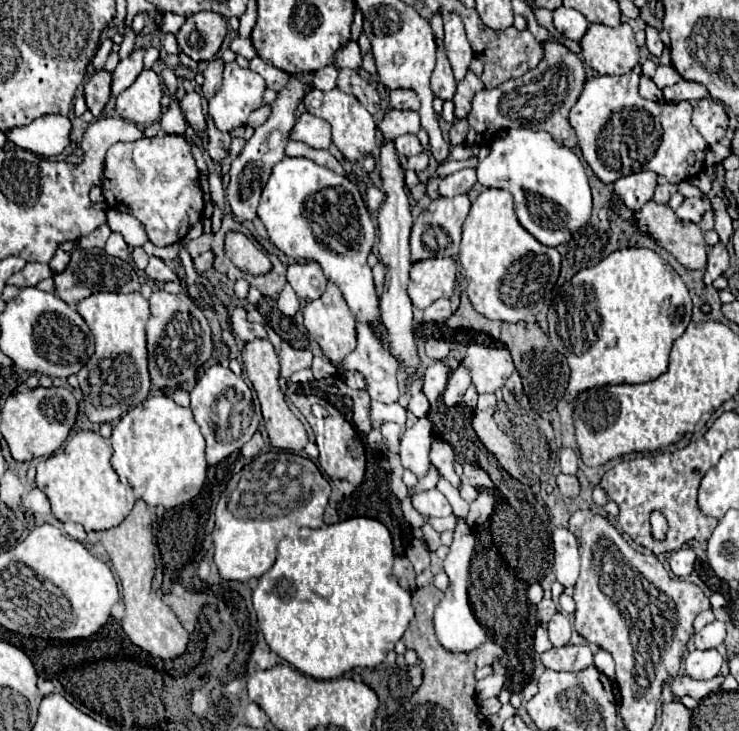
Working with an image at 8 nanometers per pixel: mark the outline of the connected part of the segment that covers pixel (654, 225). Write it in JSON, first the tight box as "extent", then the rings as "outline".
{"extent":[637,201,707,269],"outline":[[[647,201],[641,211],[637,211],[639,219],[639,231],[647,237],[651,237],[659,247],[669,251],[677,261],[689,269],[705,269],[707,265],[707,243],[703,239],[703,233],[697,223],[683,223],[675,211],[669,205],[659,205],[655,201]]]}

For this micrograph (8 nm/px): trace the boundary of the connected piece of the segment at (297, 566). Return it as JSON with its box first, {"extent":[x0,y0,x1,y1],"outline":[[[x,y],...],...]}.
{"extent":[253,517,413,679],"outline":[[[353,517],[353,519],[345,519],[333,525],[323,525],[319,529],[299,529],[295,535],[285,537],[279,547],[277,547],[277,561],[275,565],[259,579],[257,589],[253,591],[253,607],[257,611],[257,621],[259,627],[263,629],[263,635],[271,647],[271,651],[275,651],[281,659],[285,659],[289,665],[293,665],[295,669],[299,669],[301,673],[307,673],[315,679],[331,679],[331,677],[341,677],[343,673],[355,669],[355,667],[377,667],[385,655],[389,651],[395,649],[395,643],[403,637],[411,617],[413,617],[413,607],[411,607],[411,593],[401,589],[399,583],[395,581],[393,575],[393,541],[389,535],[389,529],[377,521],[377,519],[369,519],[369,517]]]}

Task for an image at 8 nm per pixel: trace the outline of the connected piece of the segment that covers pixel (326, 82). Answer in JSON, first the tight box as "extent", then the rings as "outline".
{"extent":[313,67,337,91],"outline":[[[323,67],[315,73],[315,79],[313,79],[313,85],[321,91],[331,91],[337,83],[337,69],[335,67]]]}

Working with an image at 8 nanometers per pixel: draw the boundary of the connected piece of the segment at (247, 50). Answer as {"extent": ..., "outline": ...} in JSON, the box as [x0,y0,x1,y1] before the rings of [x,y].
{"extent":[231,37,257,59],"outline":[[[235,37],[233,41],[231,41],[231,49],[237,53],[237,55],[243,55],[245,59],[253,59],[257,53],[255,53],[255,49],[253,49],[253,45],[251,45],[251,39],[243,39],[243,37]]]}

